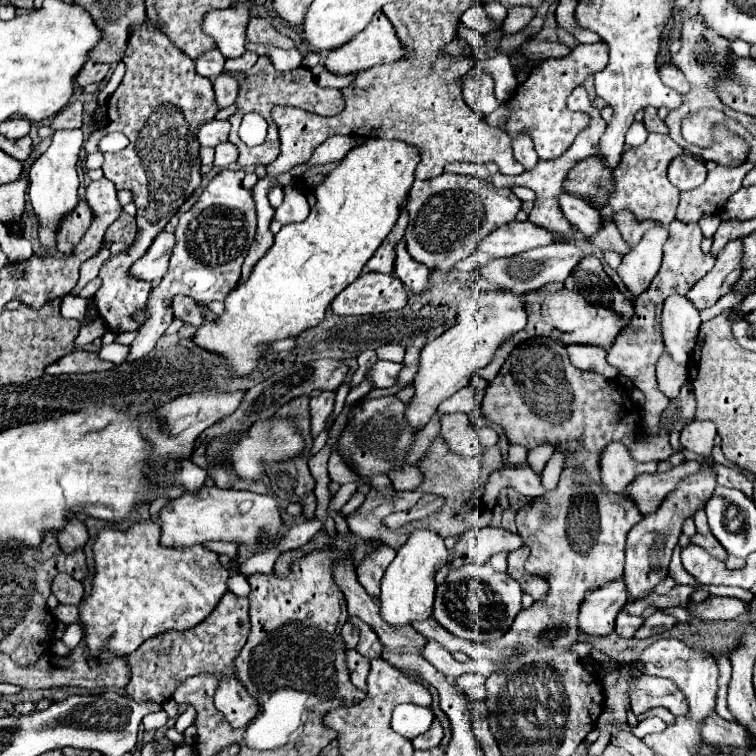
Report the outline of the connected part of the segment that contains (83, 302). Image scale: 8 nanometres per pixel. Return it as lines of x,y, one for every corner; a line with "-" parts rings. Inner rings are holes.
66,295
62,299
60,312
62,316
69,316
71,319
83,319
84,325
91,324
94,320
88,320
86,316
88,300
82,297

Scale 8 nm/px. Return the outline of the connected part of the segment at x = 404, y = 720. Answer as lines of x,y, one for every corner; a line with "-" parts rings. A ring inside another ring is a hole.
400,704
394,708
392,714
392,728
412,740
418,734
424,734
434,722
434,712
428,706
416,706
416,704

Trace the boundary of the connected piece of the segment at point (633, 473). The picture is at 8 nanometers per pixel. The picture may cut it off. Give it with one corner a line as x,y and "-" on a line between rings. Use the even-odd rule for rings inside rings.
610,442
602,450
598,466
602,486
608,492
622,492
638,474
656,472
656,462
636,462
622,442

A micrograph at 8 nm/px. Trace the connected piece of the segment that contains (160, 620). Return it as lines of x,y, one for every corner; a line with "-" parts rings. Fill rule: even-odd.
150,520
134,524
128,532
100,532
94,544
94,588
86,602
80,604
90,656
98,656
104,644
122,656
164,630
184,632
212,614
226,594
230,570
220,564
216,552
200,546
188,552
164,548
160,536
160,528

